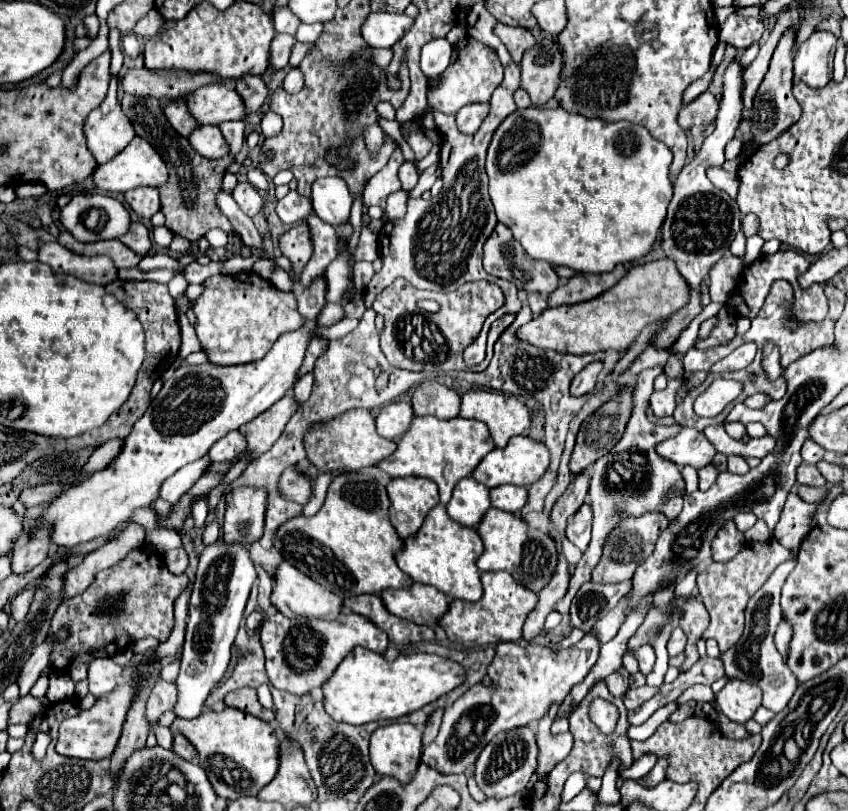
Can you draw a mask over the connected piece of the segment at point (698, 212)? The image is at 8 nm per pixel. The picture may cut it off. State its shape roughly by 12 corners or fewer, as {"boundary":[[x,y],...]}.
{"boundary":[[743,72],[723,76],[715,132],[675,180],[663,250],[693,288],[741,230],[713,186],[741,118]]}

